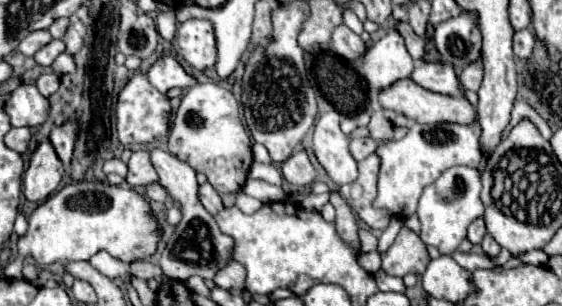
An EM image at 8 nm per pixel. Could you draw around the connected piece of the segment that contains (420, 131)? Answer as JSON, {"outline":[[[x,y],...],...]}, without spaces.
{"outline":[[[376,110],[370,116],[370,138],[378,144],[376,154],[380,158],[380,174],[378,174],[378,196],[374,200],[374,208],[384,208],[392,216],[408,218],[416,212],[422,190],[432,184],[444,170],[450,166],[472,166],[476,168],[482,152],[480,152],[480,126],[470,124],[414,124],[402,140],[394,138],[394,126],[384,116],[384,110]]]}

